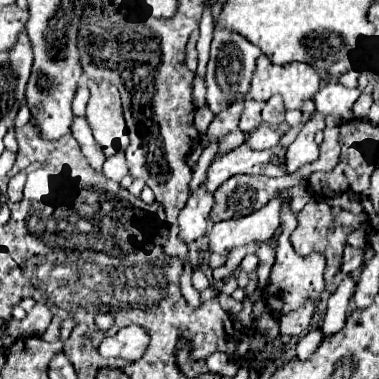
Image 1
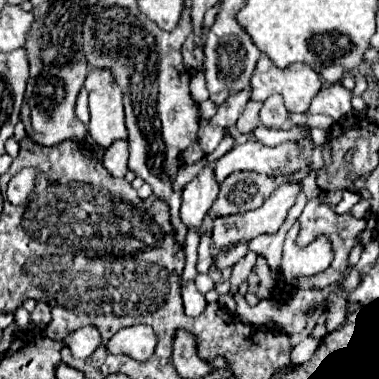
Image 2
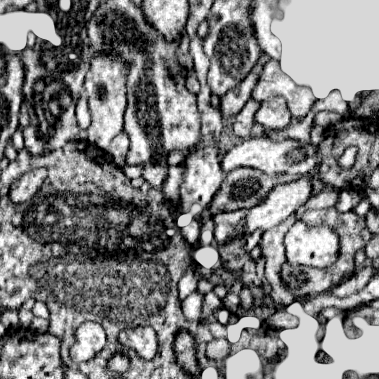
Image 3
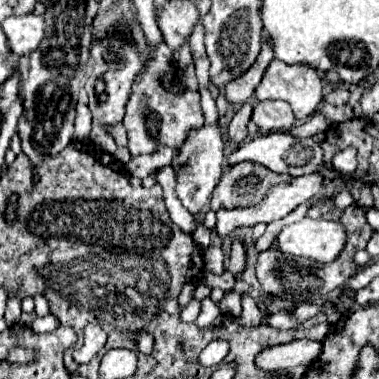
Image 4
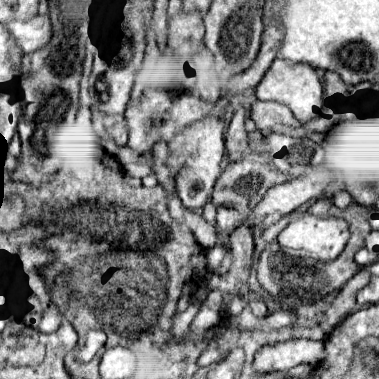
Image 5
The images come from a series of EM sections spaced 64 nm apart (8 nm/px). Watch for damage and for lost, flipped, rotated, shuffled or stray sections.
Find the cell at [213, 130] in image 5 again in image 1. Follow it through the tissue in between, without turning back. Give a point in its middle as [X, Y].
[193, 221]

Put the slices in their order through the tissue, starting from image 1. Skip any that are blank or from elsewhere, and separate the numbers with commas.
1, 2, 3, 4, 5

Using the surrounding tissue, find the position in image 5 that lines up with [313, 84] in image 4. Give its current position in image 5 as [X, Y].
[313, 84]

